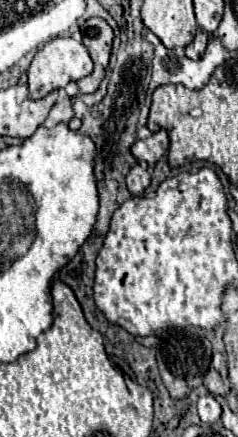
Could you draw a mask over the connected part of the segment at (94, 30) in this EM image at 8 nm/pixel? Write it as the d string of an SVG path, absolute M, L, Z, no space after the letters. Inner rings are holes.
M88 18L82 26L82 44L88 48L92 60L94 60L94 72L82 80L78 80L78 86L82 94L96 92L98 84L104 78L108 60L110 60L110 50L112 50L112 40L114 40L114 30L102 20L102 18Z

